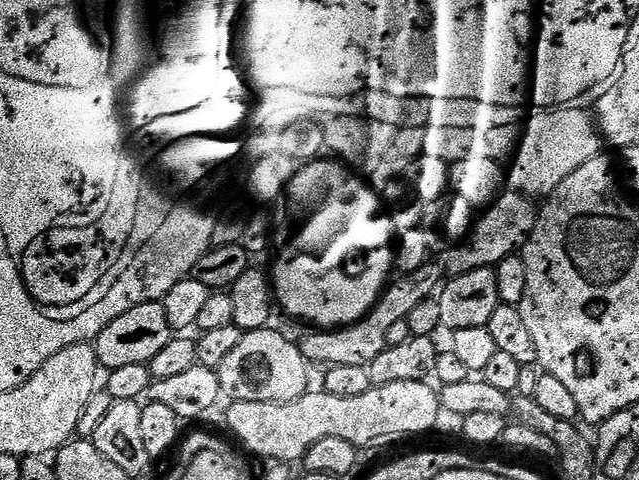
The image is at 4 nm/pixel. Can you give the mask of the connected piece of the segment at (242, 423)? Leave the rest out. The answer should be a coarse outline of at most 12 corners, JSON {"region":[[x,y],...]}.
{"region":[[432,383],[356,398],[233,402],[229,428],[266,461],[304,461],[322,438],[358,446],[429,432]]}

